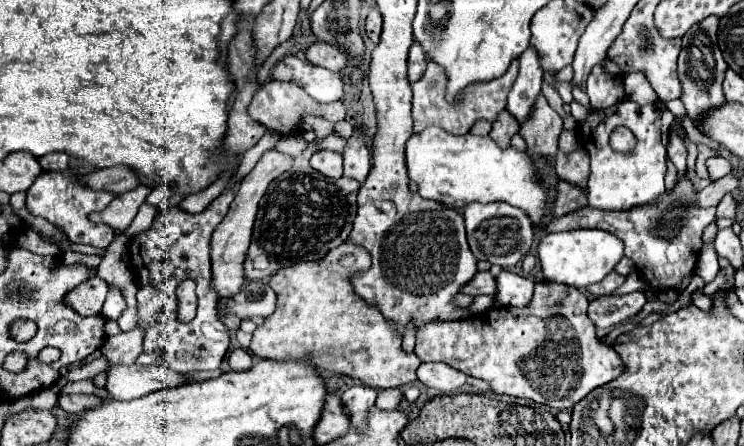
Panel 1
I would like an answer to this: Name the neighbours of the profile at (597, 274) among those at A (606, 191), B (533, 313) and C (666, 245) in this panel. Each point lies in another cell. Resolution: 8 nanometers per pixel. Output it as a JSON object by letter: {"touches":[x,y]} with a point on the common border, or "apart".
{"A":"apart","B":{"touches":[564,283]},"C":{"touches":[593,228]}}

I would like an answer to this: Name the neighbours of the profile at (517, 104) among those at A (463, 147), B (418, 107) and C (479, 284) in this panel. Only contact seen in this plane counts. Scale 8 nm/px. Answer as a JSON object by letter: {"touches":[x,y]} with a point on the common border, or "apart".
{"A":"apart","B":{"touches":[513,83]},"C":"apart"}

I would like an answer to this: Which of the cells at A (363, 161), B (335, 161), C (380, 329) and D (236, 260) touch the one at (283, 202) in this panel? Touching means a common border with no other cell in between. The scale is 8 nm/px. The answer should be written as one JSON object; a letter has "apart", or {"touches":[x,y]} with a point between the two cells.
{"A":{"touches":[352,178]},"B":{"touches":[322,172]},"C":{"touches":[307,260]},"D":{"touches":[256,214]}}

